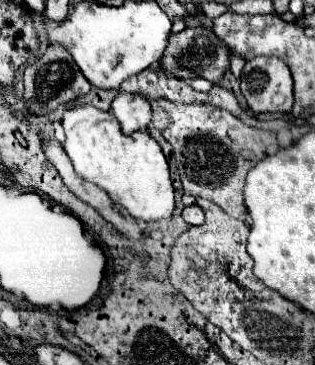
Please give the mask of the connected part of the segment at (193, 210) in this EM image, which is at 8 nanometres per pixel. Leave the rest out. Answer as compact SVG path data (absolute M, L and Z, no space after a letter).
M197 204L185 206L185 210L183 210L181 216L183 216L183 220L185 220L189 226L199 226L199 224L205 222L205 214L203 214L203 210L201 210Z

